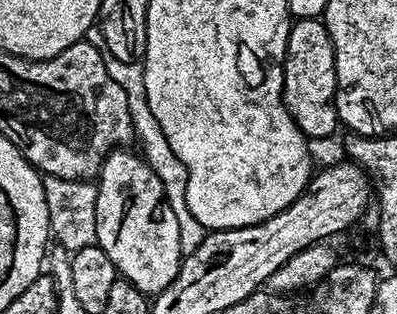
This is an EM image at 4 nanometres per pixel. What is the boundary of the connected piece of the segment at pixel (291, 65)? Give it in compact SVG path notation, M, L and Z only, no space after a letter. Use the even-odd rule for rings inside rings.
M298 18L290 28L284 57L284 106L309 140L328 138L338 130L334 44L320 18Z

